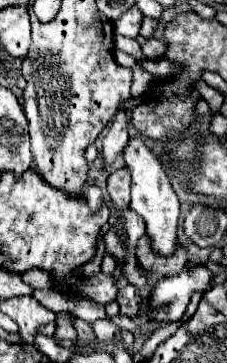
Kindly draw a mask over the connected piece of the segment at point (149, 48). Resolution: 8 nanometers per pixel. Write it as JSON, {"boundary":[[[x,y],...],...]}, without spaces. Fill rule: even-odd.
{"boundary":[[[149,38],[145,44],[143,44],[143,54],[147,58],[161,58],[165,56],[167,52],[167,44],[163,40],[157,40],[157,38]]]}

